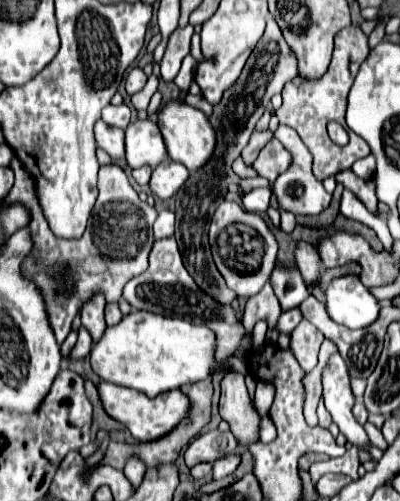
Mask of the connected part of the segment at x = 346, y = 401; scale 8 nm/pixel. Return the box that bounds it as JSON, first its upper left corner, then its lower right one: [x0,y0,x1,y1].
[321,354,369,446]

